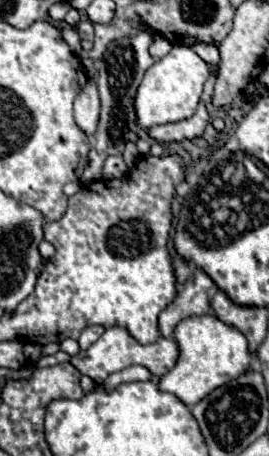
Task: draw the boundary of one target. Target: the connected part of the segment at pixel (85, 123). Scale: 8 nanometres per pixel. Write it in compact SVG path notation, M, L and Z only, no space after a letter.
M89 81L75 99L75 121L91 137L99 125L99 95L97 85Z

